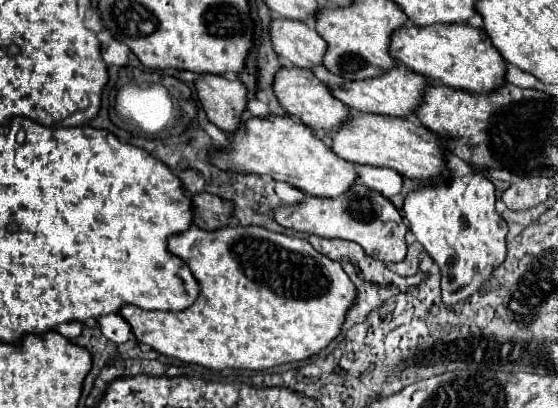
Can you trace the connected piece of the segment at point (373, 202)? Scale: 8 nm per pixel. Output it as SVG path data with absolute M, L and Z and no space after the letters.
M359 183L349 193L345 193L345 197L337 197L337 199L309 197L307 201L299 205L287 205L287 207L275 209L273 219L283 227L289 227L301 233L309 233L309 235L317 235L325 239L355 241L363 247L363 251L369 257L379 259L383 263L403 261L407 253L407 243L405 243L407 225L403 223L401 213L381 193L365 189Z

